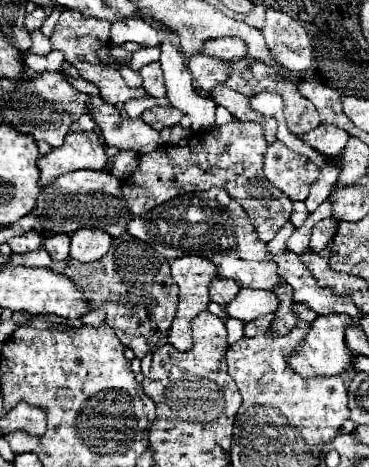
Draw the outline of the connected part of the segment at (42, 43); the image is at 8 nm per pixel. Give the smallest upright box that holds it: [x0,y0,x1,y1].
[31,30,52,55]

